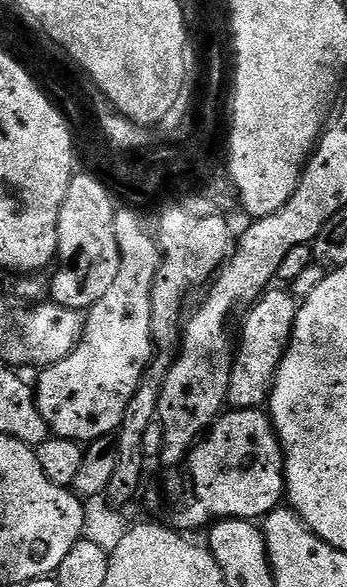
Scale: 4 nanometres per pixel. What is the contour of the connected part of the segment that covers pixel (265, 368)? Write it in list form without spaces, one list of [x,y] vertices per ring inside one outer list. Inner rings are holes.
[[[274,286],[263,292],[247,311],[251,312],[242,324],[242,337],[236,340],[230,389],[226,395],[231,409],[262,408],[269,401],[278,367],[290,345],[300,303],[293,292],[278,287],[282,286]]]

